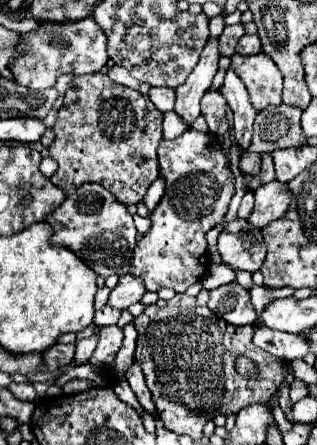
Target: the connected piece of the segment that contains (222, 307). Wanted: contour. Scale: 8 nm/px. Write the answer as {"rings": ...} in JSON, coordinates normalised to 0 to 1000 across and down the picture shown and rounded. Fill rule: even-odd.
{"rings":[[[716,636],[666,649],[653,690],[729,730],[798,730],[811,721],[785,654],[754,636]]]}

